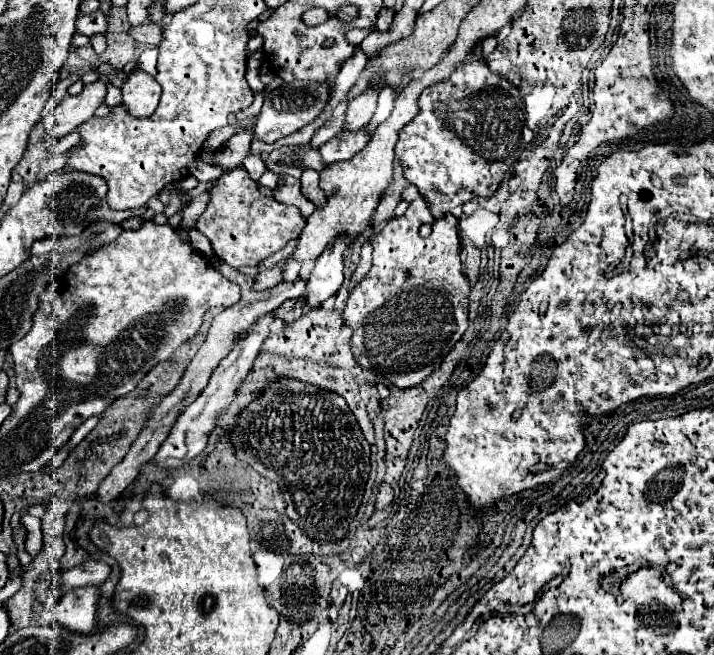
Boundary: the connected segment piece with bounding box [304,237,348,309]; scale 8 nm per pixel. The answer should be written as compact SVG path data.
M340 237L316 261L314 271L308 277L308 287L304 291L306 309L322 307L322 303L326 299L330 299L332 295L336 295L338 289L342 287L342 281L344 281L344 275L342 275L344 259L342 259L342 253L346 251L346 247L348 247L346 239Z

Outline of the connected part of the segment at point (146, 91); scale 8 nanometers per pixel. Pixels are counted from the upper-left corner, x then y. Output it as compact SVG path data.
M136 67L122 85L122 101L128 107L128 111L136 117L152 115L160 101L160 93L162 87L158 85L158 81L140 67Z

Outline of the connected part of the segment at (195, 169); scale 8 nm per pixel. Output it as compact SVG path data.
M196 161L192 165L190 175L194 175L198 181L216 181L222 175L222 169L220 169L220 165L214 165L212 167L212 165L204 165L204 163Z

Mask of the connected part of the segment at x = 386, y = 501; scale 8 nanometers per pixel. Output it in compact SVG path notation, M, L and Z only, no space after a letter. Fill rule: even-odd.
M382 483L380 485L380 491L376 495L376 509L386 509L392 503L392 499L394 499L392 487L388 483Z

